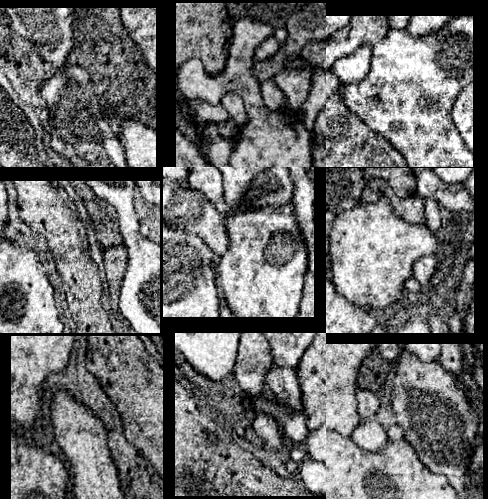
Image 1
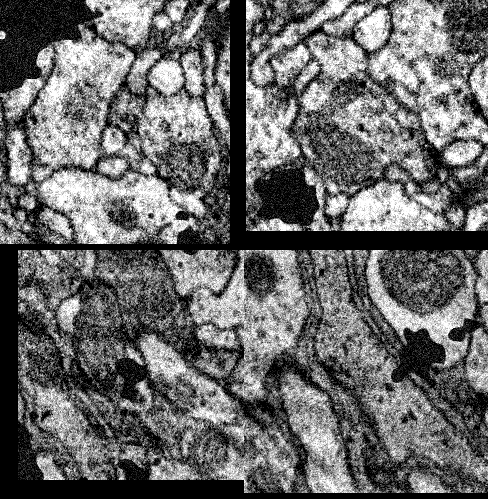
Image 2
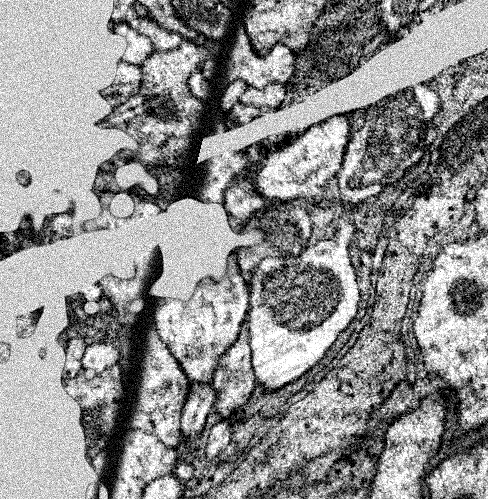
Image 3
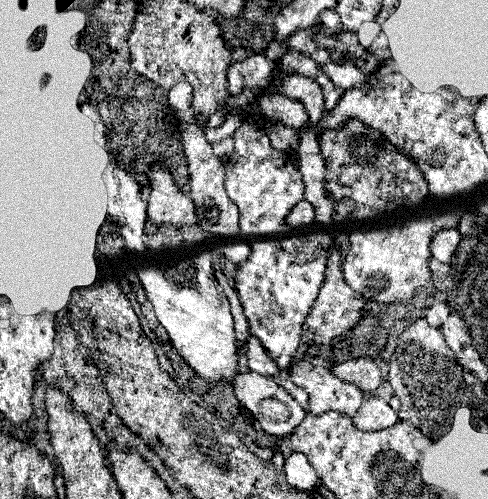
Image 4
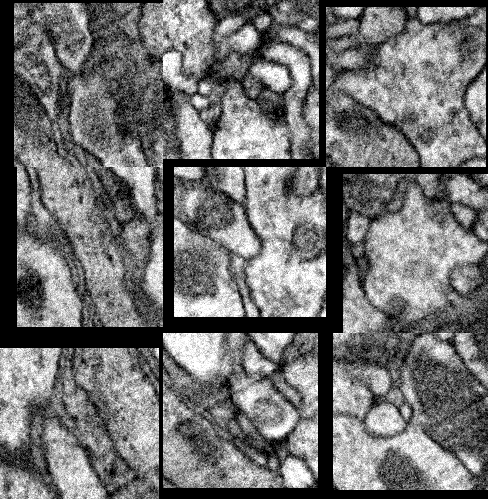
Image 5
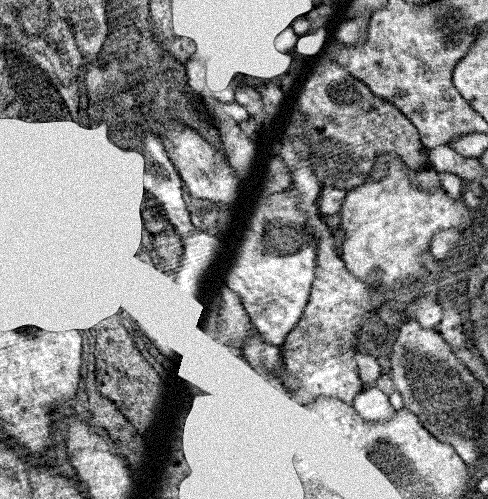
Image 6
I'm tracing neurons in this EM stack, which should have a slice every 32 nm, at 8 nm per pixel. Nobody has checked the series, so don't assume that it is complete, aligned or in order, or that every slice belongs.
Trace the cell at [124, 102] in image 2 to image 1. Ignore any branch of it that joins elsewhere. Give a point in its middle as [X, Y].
[374, 371]

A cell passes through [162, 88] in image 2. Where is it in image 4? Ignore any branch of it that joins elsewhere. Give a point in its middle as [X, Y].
[436, 316]

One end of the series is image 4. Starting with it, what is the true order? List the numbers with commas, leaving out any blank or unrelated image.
4, 5, 6, 1, 3, 2

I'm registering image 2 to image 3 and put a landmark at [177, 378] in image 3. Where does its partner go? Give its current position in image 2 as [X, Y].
[36, 113]

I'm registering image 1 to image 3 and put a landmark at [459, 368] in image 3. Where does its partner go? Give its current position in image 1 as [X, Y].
[33, 361]

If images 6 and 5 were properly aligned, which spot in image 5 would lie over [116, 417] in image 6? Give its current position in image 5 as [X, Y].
[86, 407]

